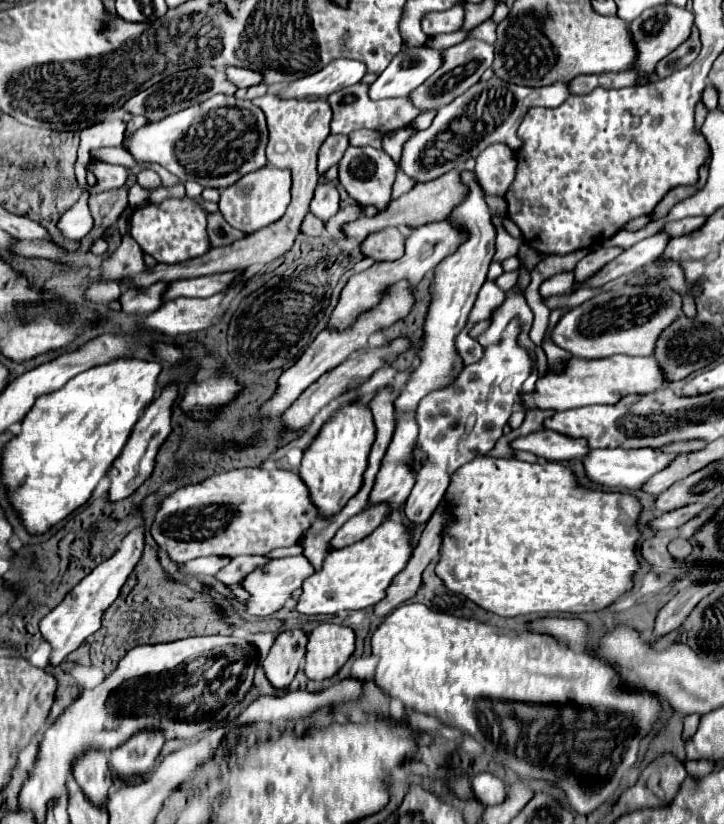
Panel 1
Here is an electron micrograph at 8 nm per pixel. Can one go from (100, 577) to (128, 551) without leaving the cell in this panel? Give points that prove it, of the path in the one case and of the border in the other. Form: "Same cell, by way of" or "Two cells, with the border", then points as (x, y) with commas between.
Same cell, by way of (113, 566)

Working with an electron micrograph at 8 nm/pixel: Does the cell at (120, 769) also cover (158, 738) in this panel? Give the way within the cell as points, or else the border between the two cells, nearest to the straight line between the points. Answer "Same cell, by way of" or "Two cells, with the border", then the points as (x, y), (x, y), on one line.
Same cell, by way of (142, 764)

